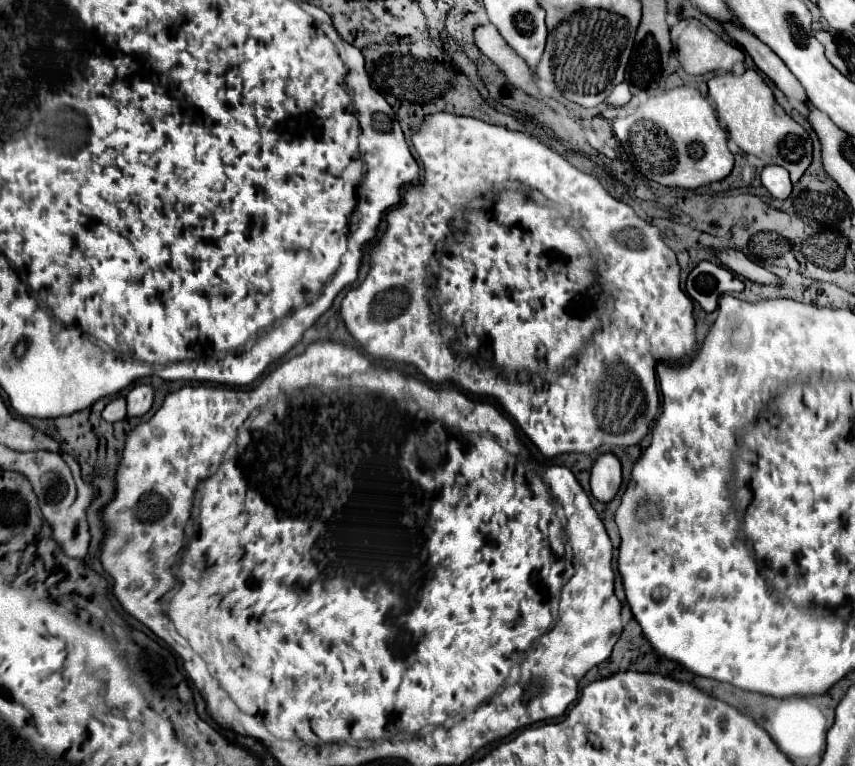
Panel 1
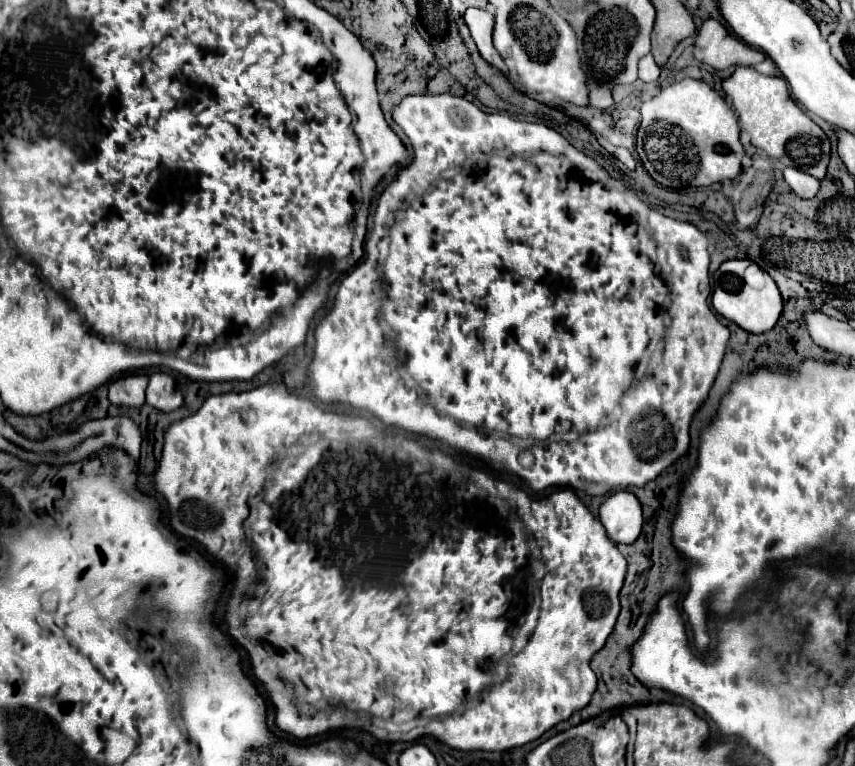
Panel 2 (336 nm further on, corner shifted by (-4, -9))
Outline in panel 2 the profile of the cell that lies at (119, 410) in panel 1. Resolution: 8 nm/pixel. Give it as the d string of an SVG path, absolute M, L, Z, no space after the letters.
M145 374L125 376L109 386L109 400L117 406L141 406L145 404L145 388L149 378Z

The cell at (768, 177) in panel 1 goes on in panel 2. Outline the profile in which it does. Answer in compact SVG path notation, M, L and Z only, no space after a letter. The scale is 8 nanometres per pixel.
M785 168L783 172L787 184L791 186L791 190L799 196L799 198L813 198L821 186L821 180L813 178L811 174L805 174L797 168Z

